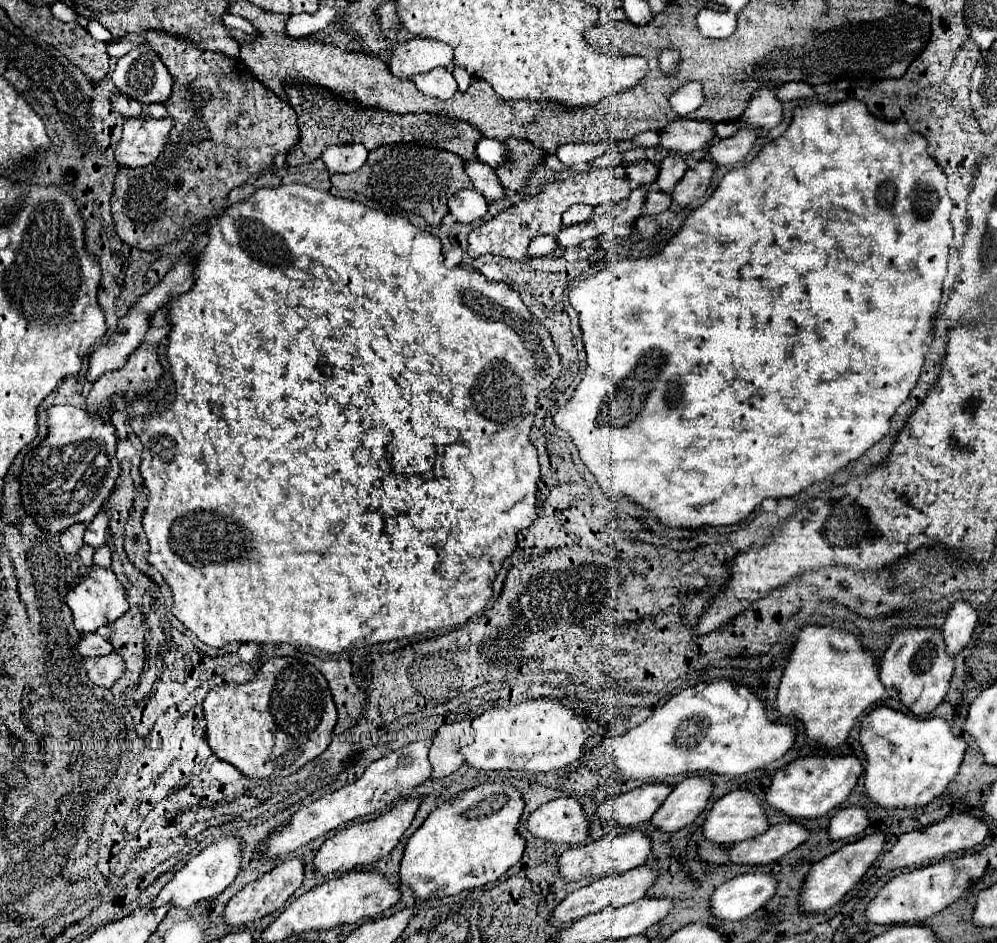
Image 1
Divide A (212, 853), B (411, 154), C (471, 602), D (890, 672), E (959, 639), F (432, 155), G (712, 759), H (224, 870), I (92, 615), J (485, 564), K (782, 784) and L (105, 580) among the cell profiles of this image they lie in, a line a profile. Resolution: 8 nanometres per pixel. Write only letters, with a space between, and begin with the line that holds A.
A H
B F
C J
D
E
G
I L
K

